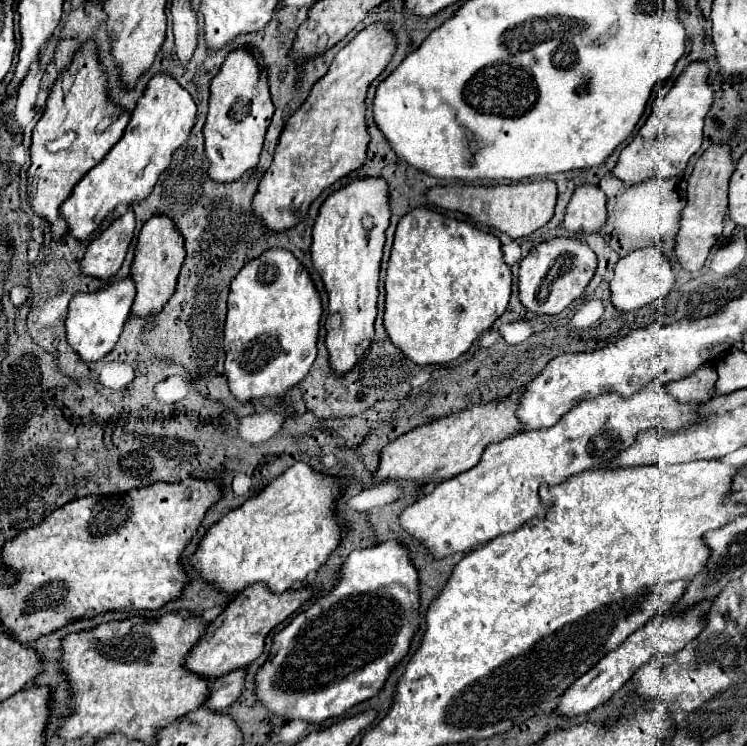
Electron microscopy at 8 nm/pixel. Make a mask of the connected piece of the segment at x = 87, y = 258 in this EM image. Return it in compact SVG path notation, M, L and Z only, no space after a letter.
M128 207L122 217L118 217L108 229L104 229L96 239L88 243L86 255L82 259L82 271L98 279L110 279L116 275L132 243L134 227L134 211Z

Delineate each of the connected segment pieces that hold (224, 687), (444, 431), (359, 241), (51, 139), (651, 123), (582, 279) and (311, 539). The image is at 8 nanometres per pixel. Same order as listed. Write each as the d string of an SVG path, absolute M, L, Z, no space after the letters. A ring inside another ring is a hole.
M236 669L214 679L214 683L210 685L210 697L204 705L208 705L208 709L214 711L230 709L230 705L244 691L244 679L246 679L246 669Z
M514 399L474 403L460 413L436 419L408 431L406 435L384 447L380 467L376 471L376 481L416 479L422 485L430 485L472 469L480 461L482 451L488 443L514 435L522 429L520 419L516 417L516 409L518 401Z
M378 177L354 179L336 193L328 195L320 207L314 225L314 241L312 241L312 265L320 273L324 287L330 299L330 315L340 315L340 327L334 331L328 327L326 345L330 351L332 369L338 375L348 373L360 357L366 355L370 341L374 339L374 319L376 319L376 303L378 303L378 275L380 275L380 261L386 241L386 229L390 225L390 199L388 199L388 183ZM364 219L374 219L374 235L368 235L364 229Z
M90 39L86 43L82 43L78 47L78 51L74 53L72 63L58 73L48 101L46 101L46 109L40 117L40 121L34 127L34 135L32 135L32 165L28 169L28 199L30 205L36 213L44 215L46 221L52 227L52 235L56 239L60 239L66 231L68 231L68 223L64 219L60 219L60 205L70 197L74 185L94 167L98 165L104 155L120 141L126 125L128 125L130 113L120 109L118 105L112 103L110 95L108 95L108 75L100 65L98 59L98 45Z
M694 61L680 73L674 87L654 105L652 115L640 127L636 137L626 145L626 149L622 149L618 165L612 171L618 179L626 183L638 183L658 175L674 177L684 171L688 159L702 145L704 117L714 101L714 91L708 83L708 75L710 69L704 61Z
M554 237L536 245L520 263L520 301L526 309L538 315L558 315L574 299L584 293L584 287L596 271L596 253L580 239Z
M304 461L294 463L256 497L212 525L192 555L192 565L226 593L242 591L252 583L266 583L276 593L300 587L316 575L344 539L336 505L346 487L348 477L330 477Z

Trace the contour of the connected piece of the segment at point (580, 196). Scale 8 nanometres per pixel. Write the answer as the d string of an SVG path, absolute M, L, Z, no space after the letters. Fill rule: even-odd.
M584 183L578 187L566 207L564 229L568 233L600 231L606 219L606 195L598 185Z

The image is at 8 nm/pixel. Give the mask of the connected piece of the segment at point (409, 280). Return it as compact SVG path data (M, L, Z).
M426 207L406 213L396 229L388 273L386 273L386 313L388 337L416 365L448 363L470 349L470 345L506 311L510 299L512 271L504 263L500 239L472 227L466 221L446 217Z

